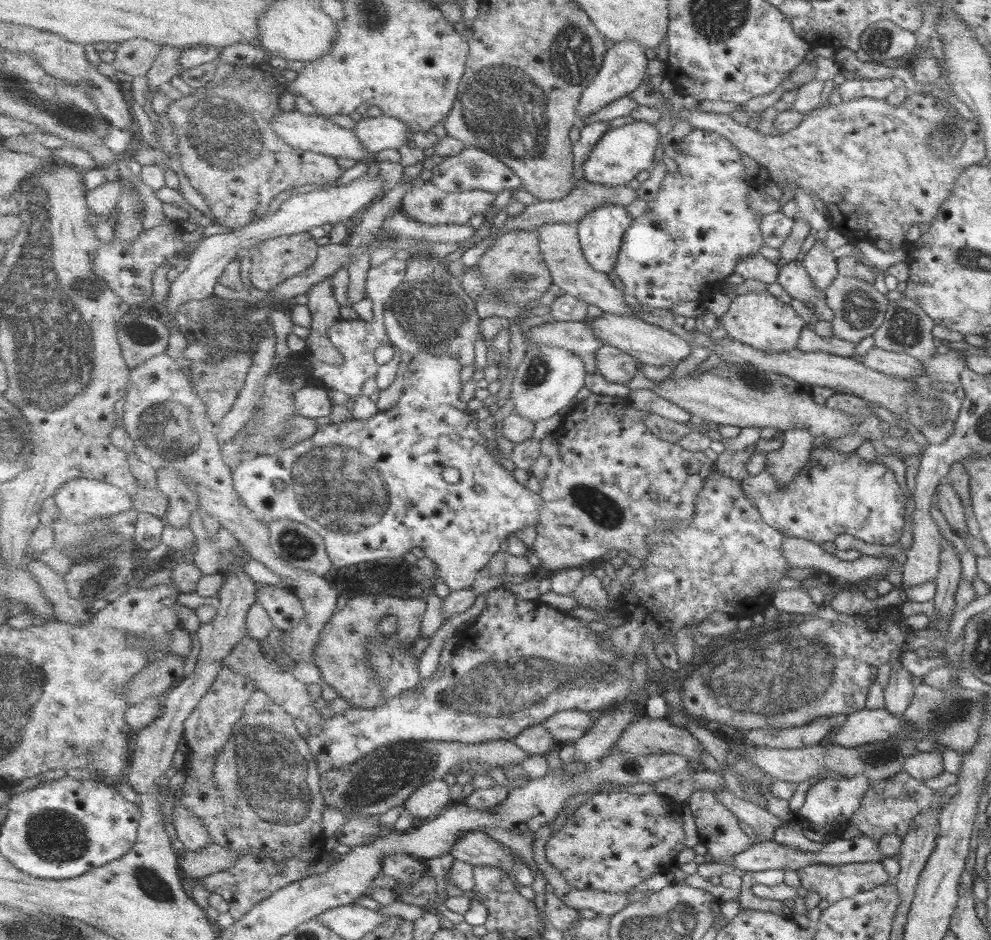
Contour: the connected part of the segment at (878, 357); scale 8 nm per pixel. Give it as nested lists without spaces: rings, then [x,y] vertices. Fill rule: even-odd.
[[[872,346],[863,355],[857,358],[859,362],[871,370],[876,370],[877,372],[882,372],[887,376],[894,376],[899,378],[913,378],[913,381],[920,381],[920,370],[922,370],[922,364],[916,358],[906,354],[894,353],[891,351],[886,351],[875,346]]]

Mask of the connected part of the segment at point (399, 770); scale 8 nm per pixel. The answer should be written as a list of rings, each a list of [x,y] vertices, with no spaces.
[[[513,739],[491,740],[489,743],[467,744],[450,740],[402,740],[383,746],[365,758],[340,769],[325,772],[320,778],[320,791],[325,794],[327,807],[339,809],[348,818],[377,817],[395,807],[404,807],[406,800],[420,787],[432,780],[443,780],[455,765],[476,762],[503,768],[529,758],[527,751]]]

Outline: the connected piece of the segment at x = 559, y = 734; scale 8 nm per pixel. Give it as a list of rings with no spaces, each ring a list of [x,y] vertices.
[[[563,711],[542,722],[542,725],[554,736],[557,743],[576,742],[597,720],[591,712]]]

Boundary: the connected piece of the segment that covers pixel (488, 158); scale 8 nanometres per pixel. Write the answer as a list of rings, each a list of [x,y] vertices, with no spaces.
[[[465,146],[463,152],[457,156],[445,157],[444,162],[431,172],[431,182],[445,192],[486,190],[505,196],[510,189],[522,185],[522,178],[508,164],[490,152],[474,146]]]

